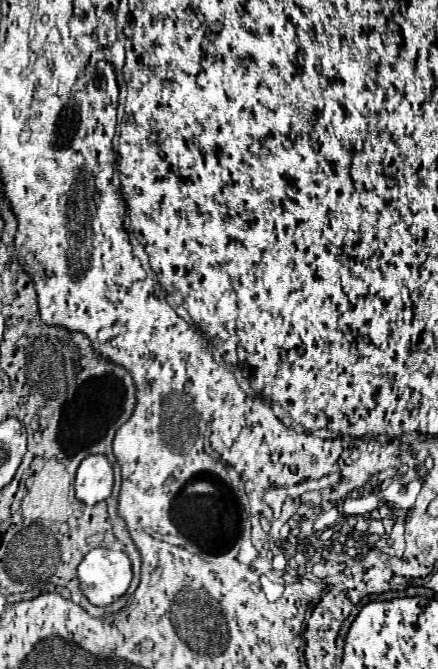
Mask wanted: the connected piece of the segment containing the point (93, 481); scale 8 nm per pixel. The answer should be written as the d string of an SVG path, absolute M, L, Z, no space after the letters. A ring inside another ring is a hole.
M89 455L75 477L75 497L85 505L105 501L113 489L113 465L105 455Z

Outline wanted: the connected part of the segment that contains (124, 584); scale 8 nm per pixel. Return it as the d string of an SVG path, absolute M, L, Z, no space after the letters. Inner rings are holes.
M93 549L79 565L79 581L83 595L99 607L111 605L125 595L131 583L131 561L123 551Z

